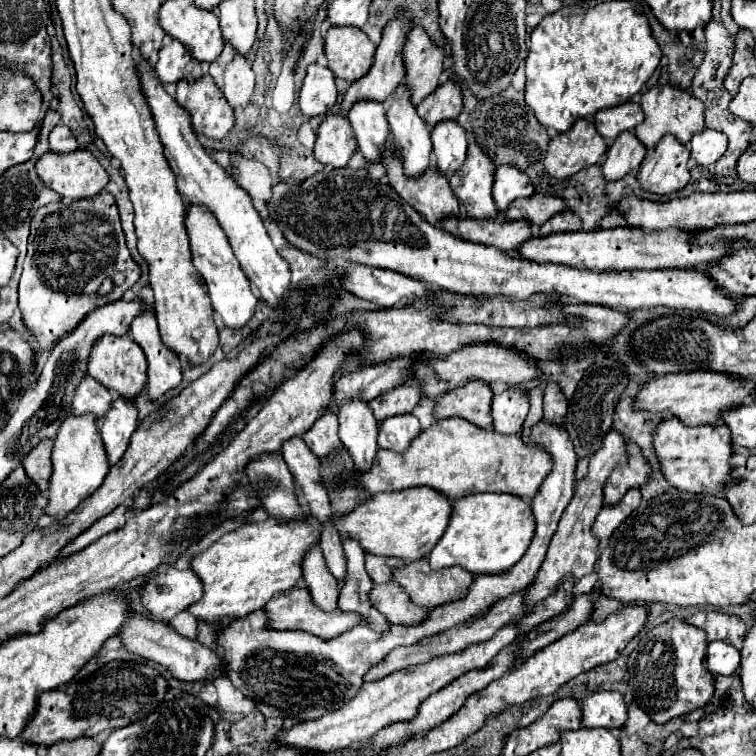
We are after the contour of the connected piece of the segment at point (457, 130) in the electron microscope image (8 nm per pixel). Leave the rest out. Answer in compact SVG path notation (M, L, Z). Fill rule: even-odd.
M446 120L434 126L432 130L434 154L436 154L436 170L450 178L466 160L466 132L458 122Z

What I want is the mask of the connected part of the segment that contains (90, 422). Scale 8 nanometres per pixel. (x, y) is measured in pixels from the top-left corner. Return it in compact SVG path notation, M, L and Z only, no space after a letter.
M90 414L68 416L54 438L52 476L48 484L48 504L44 508L44 514L54 518L56 522L64 520L68 512L72 512L84 498L94 494L94 490L104 482L106 474L108 460L104 454L102 438L96 430L96 420Z

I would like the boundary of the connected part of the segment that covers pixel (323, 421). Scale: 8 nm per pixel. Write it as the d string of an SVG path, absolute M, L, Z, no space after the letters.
M326 412L314 422L314 426L302 436L302 440L306 442L308 448L312 448L312 452L318 458L326 458L342 448L342 442L336 432L338 432L338 418L336 414Z

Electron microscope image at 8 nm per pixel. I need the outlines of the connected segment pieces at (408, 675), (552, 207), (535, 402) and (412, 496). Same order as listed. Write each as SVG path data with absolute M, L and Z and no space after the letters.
M512 620L512 622L504 624L504 628L500 628L494 634L494 638L490 638L488 642L478 642L478 644L464 648L462 652L446 654L440 658L432 658L430 662L392 672L376 682L364 682L364 686L360 688L360 694L356 694L356 698L352 698L352 702L344 704L340 710L336 710L332 714L324 714L324 718L318 718L318 720L300 722L300 724L292 726L290 730L278 732L276 738L294 748L298 746L298 748L320 750L320 752L338 752L348 746L358 746L358 744L366 742L372 734L376 734L376 730L380 730L388 724L414 718L422 700L428 698L432 692L438 692L440 688L444 688L446 684L450 684L452 680L456 680L458 676L462 676L468 670L486 666L502 648L506 648L508 644L514 642L514 638L518 638L518 634L520 634L518 628L520 628L520 620Z
M534 194L530 198L518 198L516 202L512 202L512 206L506 210L506 218L508 220L528 220L536 226L542 226L554 214L560 214L564 210L568 210L568 206L562 198Z
M544 384L528 390L528 396L530 396L530 412L528 412L528 418L524 422L524 432L522 432L522 440L524 442L528 442L530 428L542 418L542 394L544 394Z
M426 486L420 490L380 492L362 502L352 514L334 518L334 526L340 534L348 534L360 542L364 552L378 556L396 556L404 562L414 562L430 554L440 536L444 534L452 516L452 502L444 494L436 494Z

